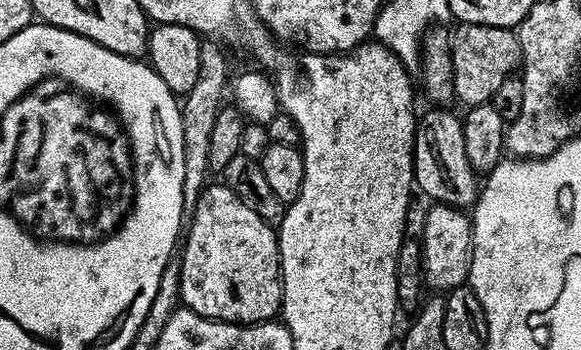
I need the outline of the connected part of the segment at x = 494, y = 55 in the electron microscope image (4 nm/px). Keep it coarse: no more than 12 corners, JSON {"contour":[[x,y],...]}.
{"contour":[[507,26],[451,31],[452,93],[491,103],[521,65]]}

